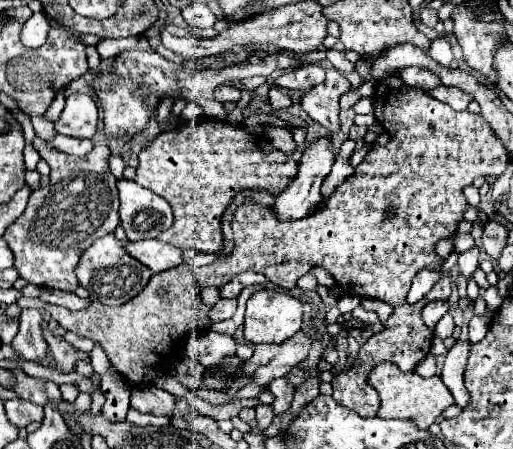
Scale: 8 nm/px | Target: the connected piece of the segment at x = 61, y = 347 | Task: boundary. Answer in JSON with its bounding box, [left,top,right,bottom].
[43,323,89,373]

